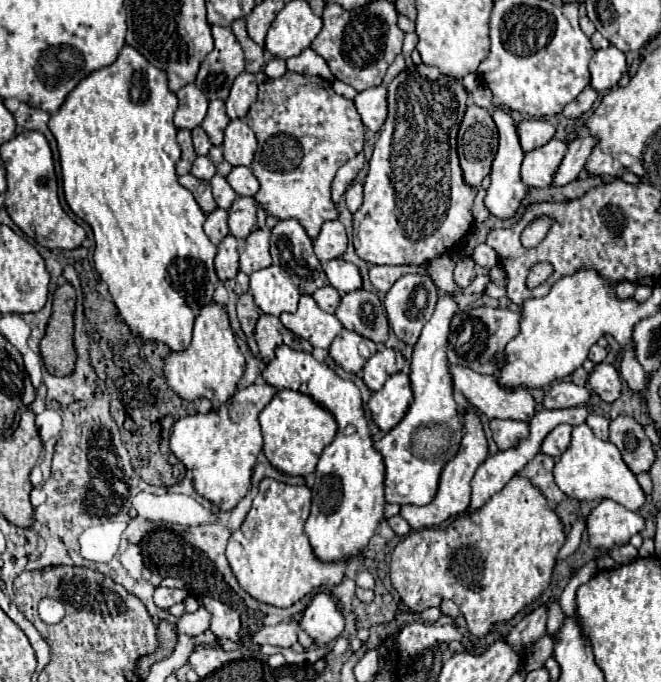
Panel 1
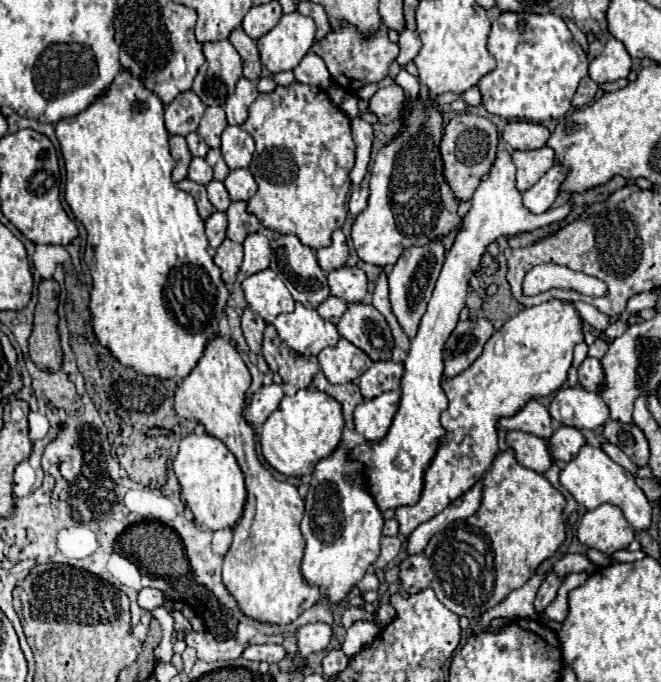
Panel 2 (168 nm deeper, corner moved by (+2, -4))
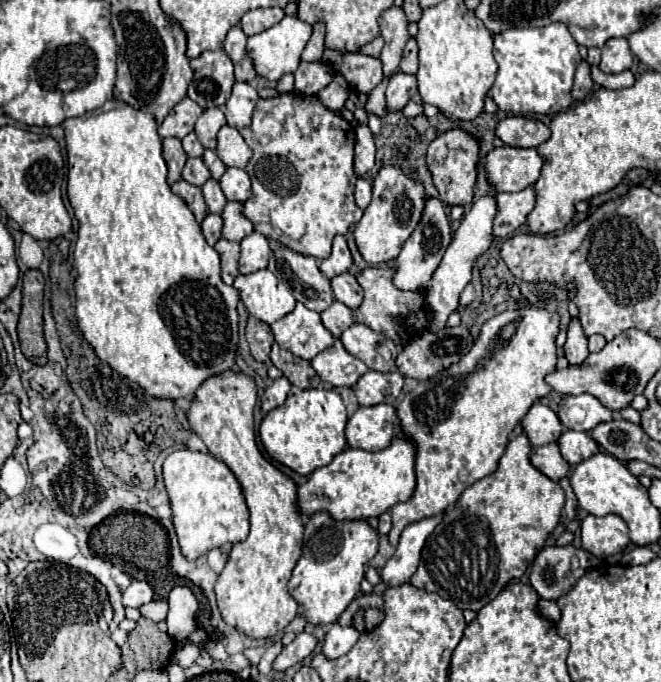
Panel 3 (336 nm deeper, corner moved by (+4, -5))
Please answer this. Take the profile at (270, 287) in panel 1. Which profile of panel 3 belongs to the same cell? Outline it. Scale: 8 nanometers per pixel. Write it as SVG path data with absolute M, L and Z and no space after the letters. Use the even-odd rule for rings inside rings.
M258 270L248 276L238 274L234 288L240 290L240 300L248 314L266 324L274 324L296 306L290 288L284 286L270 270Z

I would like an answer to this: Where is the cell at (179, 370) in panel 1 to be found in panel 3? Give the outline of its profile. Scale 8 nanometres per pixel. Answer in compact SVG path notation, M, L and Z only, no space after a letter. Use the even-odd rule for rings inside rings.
M228 370L222 374L210 376L208 380L204 380L200 384L200 388L196 390L196 394L190 402L186 418L188 418L190 428L202 436L208 452L214 454L218 460L226 462L228 468L234 472L234 476L238 478L238 482L244 490L246 504L250 510L250 534L244 542L238 542L232 546L228 562L216 580L218 608L222 610L222 618L226 620L226 624L242 630L246 636L250 636L250 638L272 638L278 632L282 632L298 614L298 602L288 592L288 580L290 580L292 568L296 566L296 562L302 554L304 524L302 524L302 518L298 512L296 484L288 476L284 476L278 468L274 468L260 454L260 450L256 446L254 418L252 418L254 404L256 404L254 378L244 374L244 372Z

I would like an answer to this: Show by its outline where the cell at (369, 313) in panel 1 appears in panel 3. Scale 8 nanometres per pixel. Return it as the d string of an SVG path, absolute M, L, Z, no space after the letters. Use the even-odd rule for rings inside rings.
M354 322L350 328L342 332L340 340L344 348L356 358L360 358L370 370L396 370L394 358L398 354L398 348L384 332L374 332L370 326Z

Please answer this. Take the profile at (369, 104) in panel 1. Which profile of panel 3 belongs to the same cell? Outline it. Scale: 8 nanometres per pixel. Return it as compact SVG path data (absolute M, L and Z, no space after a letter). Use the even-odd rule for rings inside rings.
M398 72L390 78L388 88L386 88L386 110L396 114L400 112L416 92L416 76Z

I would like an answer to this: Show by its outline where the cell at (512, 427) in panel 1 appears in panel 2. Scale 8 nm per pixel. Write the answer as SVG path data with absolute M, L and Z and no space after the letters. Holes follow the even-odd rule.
M510 431L506 437L508 447L514 449L516 459L520 465L536 471L536 473L546 473L550 465L554 463L548 443L536 435L524 433L524 431Z

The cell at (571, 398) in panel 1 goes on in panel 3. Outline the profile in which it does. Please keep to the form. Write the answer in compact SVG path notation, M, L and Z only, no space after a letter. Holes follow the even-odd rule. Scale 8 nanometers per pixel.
M580 394L580 396L566 396L560 402L558 418L564 424L564 428L590 432L598 424L612 420L612 412L606 410L606 406L602 406L594 396Z

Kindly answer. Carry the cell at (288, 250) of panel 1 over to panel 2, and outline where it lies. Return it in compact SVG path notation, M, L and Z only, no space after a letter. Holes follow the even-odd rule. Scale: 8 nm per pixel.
M280 235L276 241L272 241L272 251L274 251L272 269L286 283L294 301L302 303L304 307L316 309L322 301L326 301L330 297L330 289L328 289L328 283L326 283L326 273L320 269L314 251L310 247L302 245L296 235Z

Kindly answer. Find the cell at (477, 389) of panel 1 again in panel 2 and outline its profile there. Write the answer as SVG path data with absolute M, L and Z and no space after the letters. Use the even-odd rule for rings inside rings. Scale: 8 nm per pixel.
M536 399L528 401L528 405L524 409L520 409L516 415L508 417L508 419L500 419L500 425L508 431L524 431L530 435L536 435L540 439L550 439L552 437L552 419L548 409L538 403Z

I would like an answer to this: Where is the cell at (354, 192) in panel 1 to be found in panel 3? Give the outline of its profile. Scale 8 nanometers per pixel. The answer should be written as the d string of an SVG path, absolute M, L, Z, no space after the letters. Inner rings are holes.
M358 178L354 198L356 198L358 208L362 208L362 210L364 210L364 208L370 204L370 198L372 198L372 186L370 186L370 182L366 182L364 178Z

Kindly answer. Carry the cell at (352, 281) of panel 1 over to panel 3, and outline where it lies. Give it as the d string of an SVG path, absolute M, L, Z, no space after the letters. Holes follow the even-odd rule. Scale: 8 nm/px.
M344 272L344 274L334 276L330 282L332 282L334 298L338 302L346 304L352 310L356 310L362 304L362 288L360 288L356 276L352 276L350 272Z

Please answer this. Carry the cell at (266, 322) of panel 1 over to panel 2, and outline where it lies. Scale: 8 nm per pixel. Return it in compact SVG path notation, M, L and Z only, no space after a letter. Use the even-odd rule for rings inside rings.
M266 325L264 331L264 359L268 361L272 371L278 371L284 383L294 385L296 389L306 389L312 383L312 377L320 371L318 367L318 359L310 357L310 359L302 359L300 355L296 355L276 333L276 329L272 325Z

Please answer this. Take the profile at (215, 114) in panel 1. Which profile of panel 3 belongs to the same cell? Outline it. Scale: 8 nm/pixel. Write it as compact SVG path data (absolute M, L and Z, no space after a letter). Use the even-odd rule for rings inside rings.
M208 108L202 112L202 116L196 122L194 132L204 148L210 148L210 150L216 148L216 134L224 124L226 124L226 118L220 108Z

